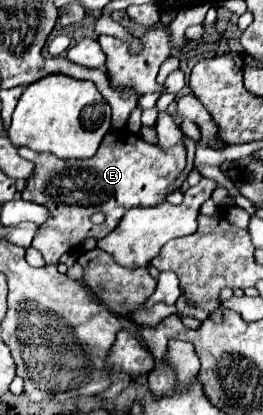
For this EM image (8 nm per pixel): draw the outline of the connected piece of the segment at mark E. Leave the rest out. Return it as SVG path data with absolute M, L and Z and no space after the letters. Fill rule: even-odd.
M111 130L105 134L97 154L87 160L61 160L53 154L33 152L25 146L19 148L19 154L35 164L35 174L27 180L23 198L43 204L49 210L47 222L39 226L31 244L43 254L47 264L59 264L59 258L71 248L75 250L87 236L97 240L105 238L129 208L145 208L163 202L167 198L167 186L179 176L187 162L183 144L163 150L157 144L141 140L139 134L125 130ZM95 212L105 214L103 224L91 222L91 214Z

